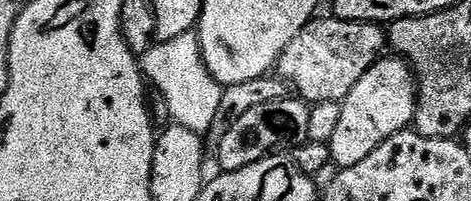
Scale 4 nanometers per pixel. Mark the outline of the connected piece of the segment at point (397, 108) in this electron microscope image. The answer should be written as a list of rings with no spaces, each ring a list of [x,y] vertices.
[[[401,58],[386,59],[378,59],[340,102],[340,123],[329,143],[331,161],[338,164],[339,169],[356,166],[356,162],[368,158],[376,146],[413,125],[419,94],[415,73]]]

